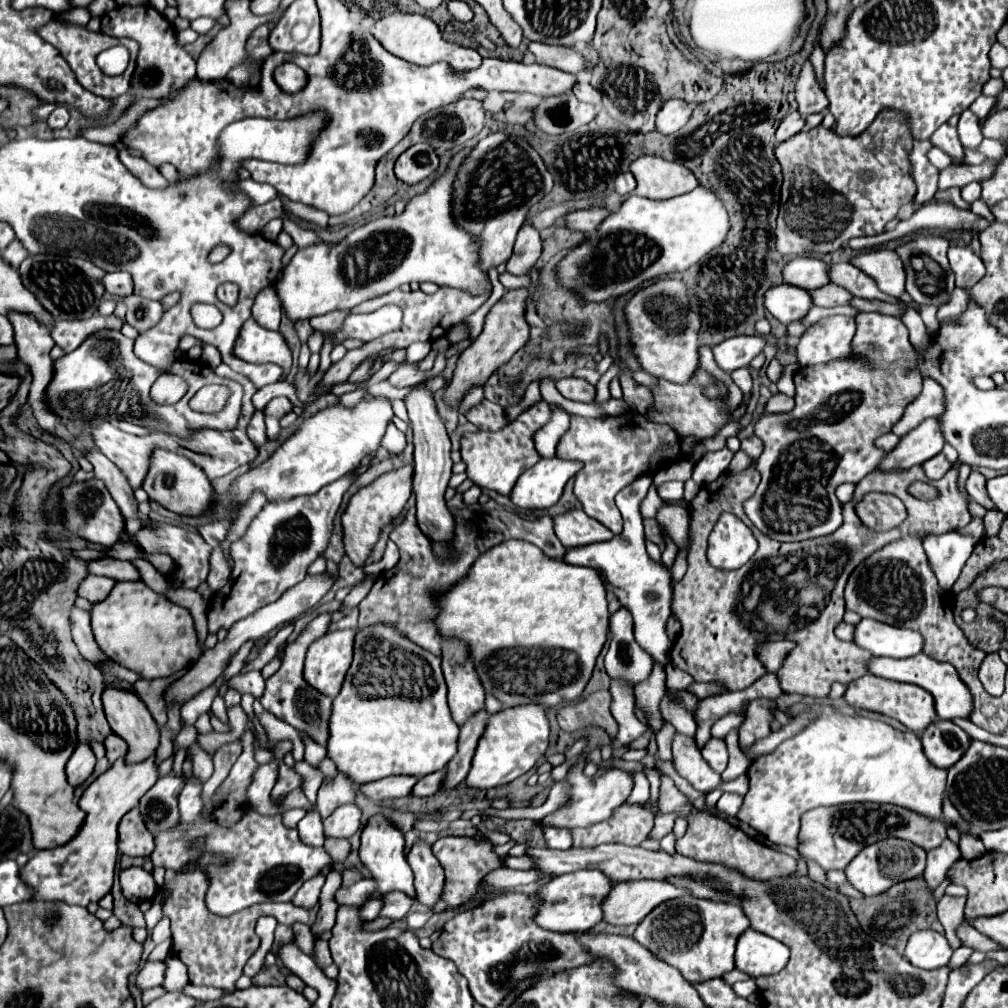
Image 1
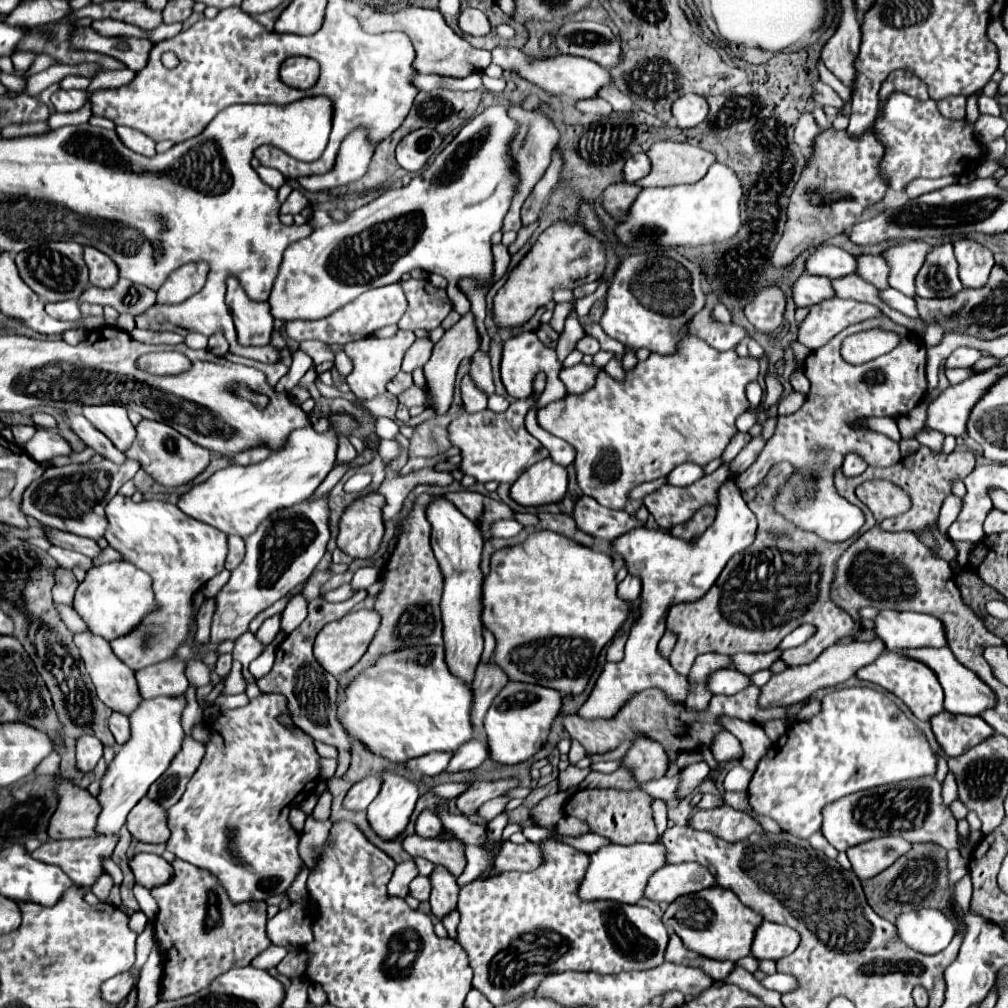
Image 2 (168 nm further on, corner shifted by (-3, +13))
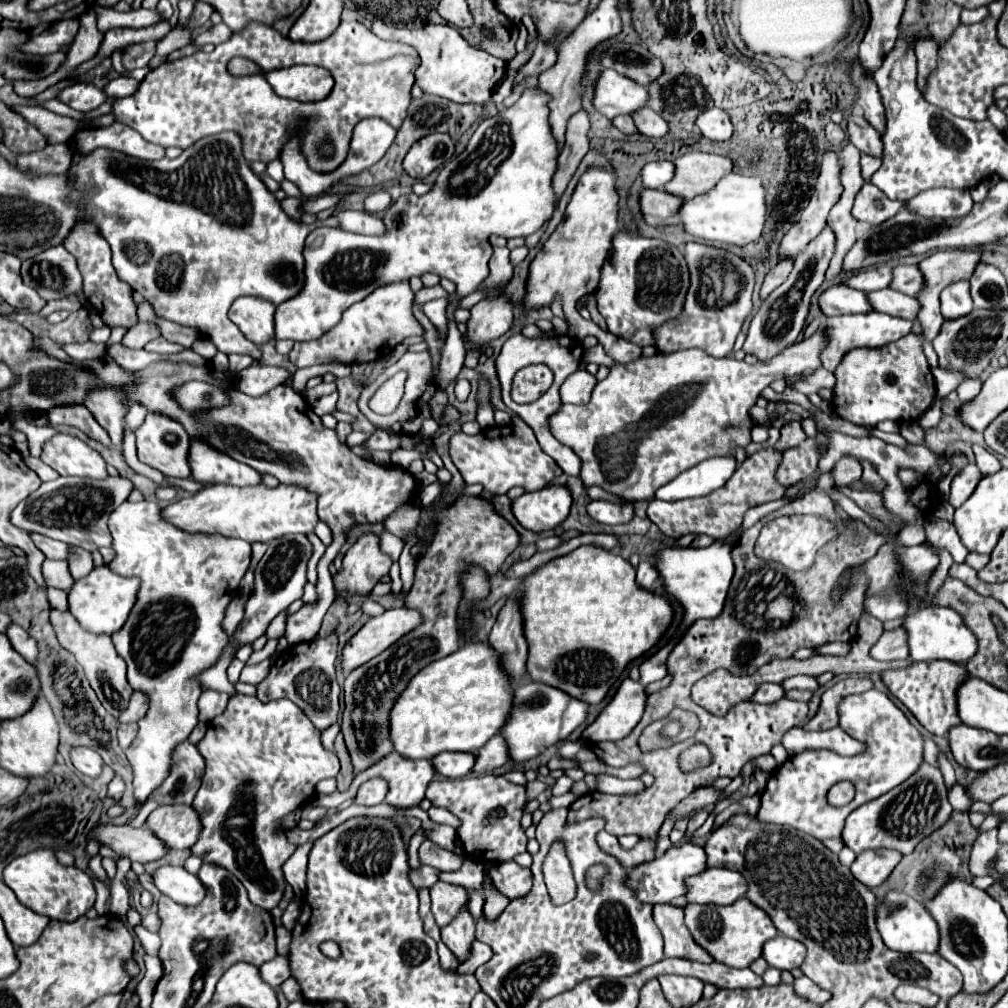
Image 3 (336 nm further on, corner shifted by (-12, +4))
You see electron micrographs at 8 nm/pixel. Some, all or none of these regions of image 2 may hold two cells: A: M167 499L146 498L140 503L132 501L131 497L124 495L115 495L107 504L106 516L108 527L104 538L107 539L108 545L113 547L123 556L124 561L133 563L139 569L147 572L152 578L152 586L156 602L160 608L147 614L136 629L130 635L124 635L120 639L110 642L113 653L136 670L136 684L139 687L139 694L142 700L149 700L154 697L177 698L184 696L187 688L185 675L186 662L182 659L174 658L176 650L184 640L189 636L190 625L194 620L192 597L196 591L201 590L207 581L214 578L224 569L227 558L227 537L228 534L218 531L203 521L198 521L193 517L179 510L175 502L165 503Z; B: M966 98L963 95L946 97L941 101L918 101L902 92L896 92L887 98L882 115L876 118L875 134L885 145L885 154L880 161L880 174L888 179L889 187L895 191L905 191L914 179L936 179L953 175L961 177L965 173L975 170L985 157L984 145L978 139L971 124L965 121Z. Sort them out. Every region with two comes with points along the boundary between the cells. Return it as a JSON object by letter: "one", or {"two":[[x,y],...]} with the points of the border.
{"A":{"two":[[173,658],[148,663],[136,670]]},"B":{"two":[[937,102],[936,107],[945,117],[957,121],[964,120]]}}

